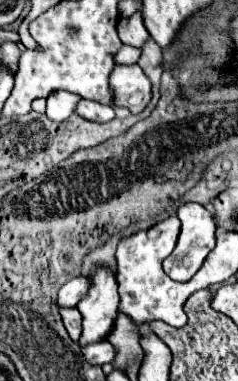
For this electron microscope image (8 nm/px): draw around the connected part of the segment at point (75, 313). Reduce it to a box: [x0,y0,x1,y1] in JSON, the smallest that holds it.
[60,306,82,340]

